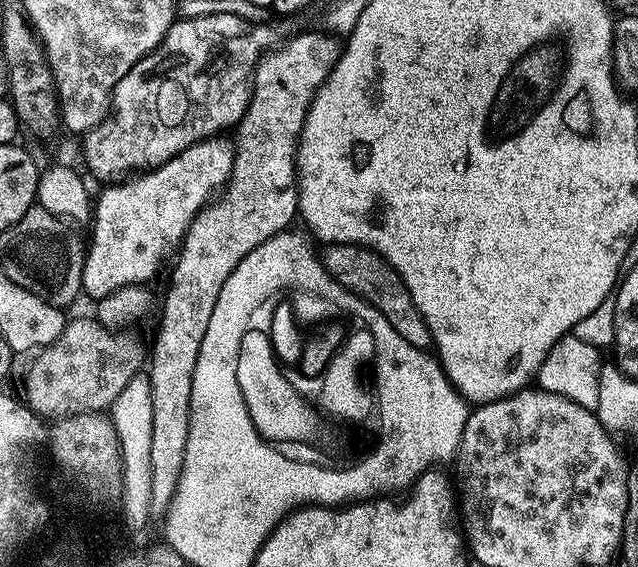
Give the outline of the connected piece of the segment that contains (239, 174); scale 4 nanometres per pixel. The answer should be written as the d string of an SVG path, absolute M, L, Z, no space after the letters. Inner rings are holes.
M325 32L319 33L302 33L299 37L294 37L287 43L283 49L277 47L271 48L263 57L258 60L258 65L254 69L254 76L252 78L252 88L250 91L250 102L244 111L242 120L236 126L236 132L232 137L233 146L233 161L231 163L230 178L226 182L224 188L221 190L220 196L222 198L211 200L209 203L202 206L202 210L194 217L194 222L191 223L189 229L186 231L186 236L180 241L180 248L182 247L182 254L178 257L178 262L174 265L174 271L170 275L170 286L166 289L166 298L162 301L162 318L158 321L158 334L154 337L154 346L151 344L148 349L148 374L150 376L152 387L153 407L155 407L152 416L152 504L156 507L166 507L170 504L173 497L174 489L177 487L177 481L180 479L181 468L184 467L184 453L185 447L188 444L188 427L190 426L190 404L192 403L192 375L196 371L196 359L200 355L200 343L204 343L204 331L208 331L208 322L212 319L212 310L216 307L216 299L220 299L220 291L224 287L224 283L228 279L228 275L232 275L232 271L236 271L236 267L244 260L248 254L253 253L262 248L266 241L271 241L273 237L277 237L279 233L289 230L290 220L293 217L299 216L298 211L298 175L296 172L296 158L298 155L298 137L302 133L302 124L306 118L306 113L310 110L310 104L314 98L314 94L318 92L318 88L326 81L326 77L334 70L334 64L338 61L338 54L340 52L340 45L338 45L333 36L327 35Z

